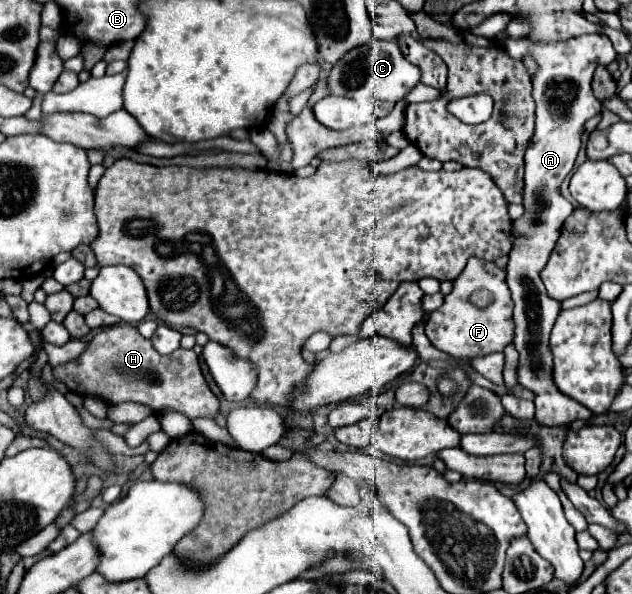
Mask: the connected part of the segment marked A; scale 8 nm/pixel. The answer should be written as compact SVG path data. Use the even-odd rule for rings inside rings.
M500 31L494 37L494 43L500 43L512 59L532 57L538 65L538 71L532 77L532 97L536 101L536 129L524 153L524 215L512 219L514 247L508 253L508 265L504 271L514 301L514 347L520 355L516 369L518 385L534 393L536 421L546 427L560 427L576 419L590 419L592 413L572 397L564 395L552 379L554 367L548 339L552 325L560 313L560 303L548 297L540 279L540 271L546 265L560 237L560 229L566 217L574 209L560 195L560 185L574 167L576 155L582 145L584 123L598 115L602 109L600 101L594 97L590 87L592 69L596 69L596 65L608 65L616 59L616 53L612 41L602 33L580 35L566 41L538 43L530 37L512 39L506 31Z

